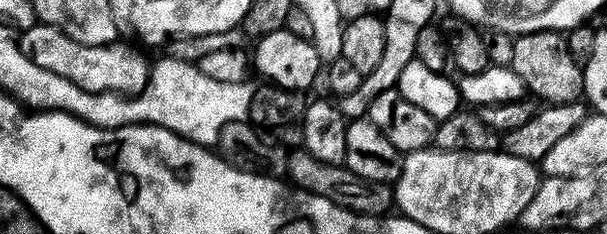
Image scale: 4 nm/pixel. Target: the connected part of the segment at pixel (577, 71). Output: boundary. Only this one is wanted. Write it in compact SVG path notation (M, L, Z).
M539 31L515 36L511 69L518 73L518 77L522 77L525 92L541 104L581 102L584 94L584 68L581 60L576 59L568 48L567 38L559 31Z

